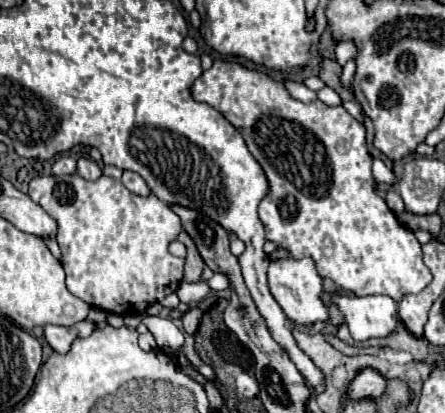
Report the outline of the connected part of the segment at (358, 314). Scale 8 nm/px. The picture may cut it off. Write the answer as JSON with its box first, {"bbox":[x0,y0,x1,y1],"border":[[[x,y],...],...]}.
{"bbox":[323,291,397,341],"border":[[[323,291],[327,305],[335,305],[345,317],[351,337],[367,341],[371,337],[387,337],[397,325],[397,303],[385,295],[357,297]]]}

